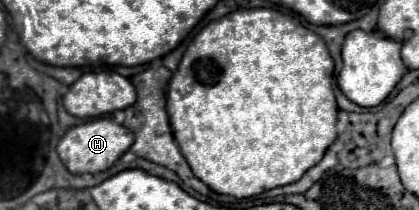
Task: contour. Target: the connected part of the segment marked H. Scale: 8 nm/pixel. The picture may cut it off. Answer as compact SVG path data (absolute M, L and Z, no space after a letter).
M96 118L86 124L70 128L62 136L56 150L58 150L60 160L72 174L96 174L96 172L108 170L132 146L132 140L134 140L132 132L116 124L112 118Z

